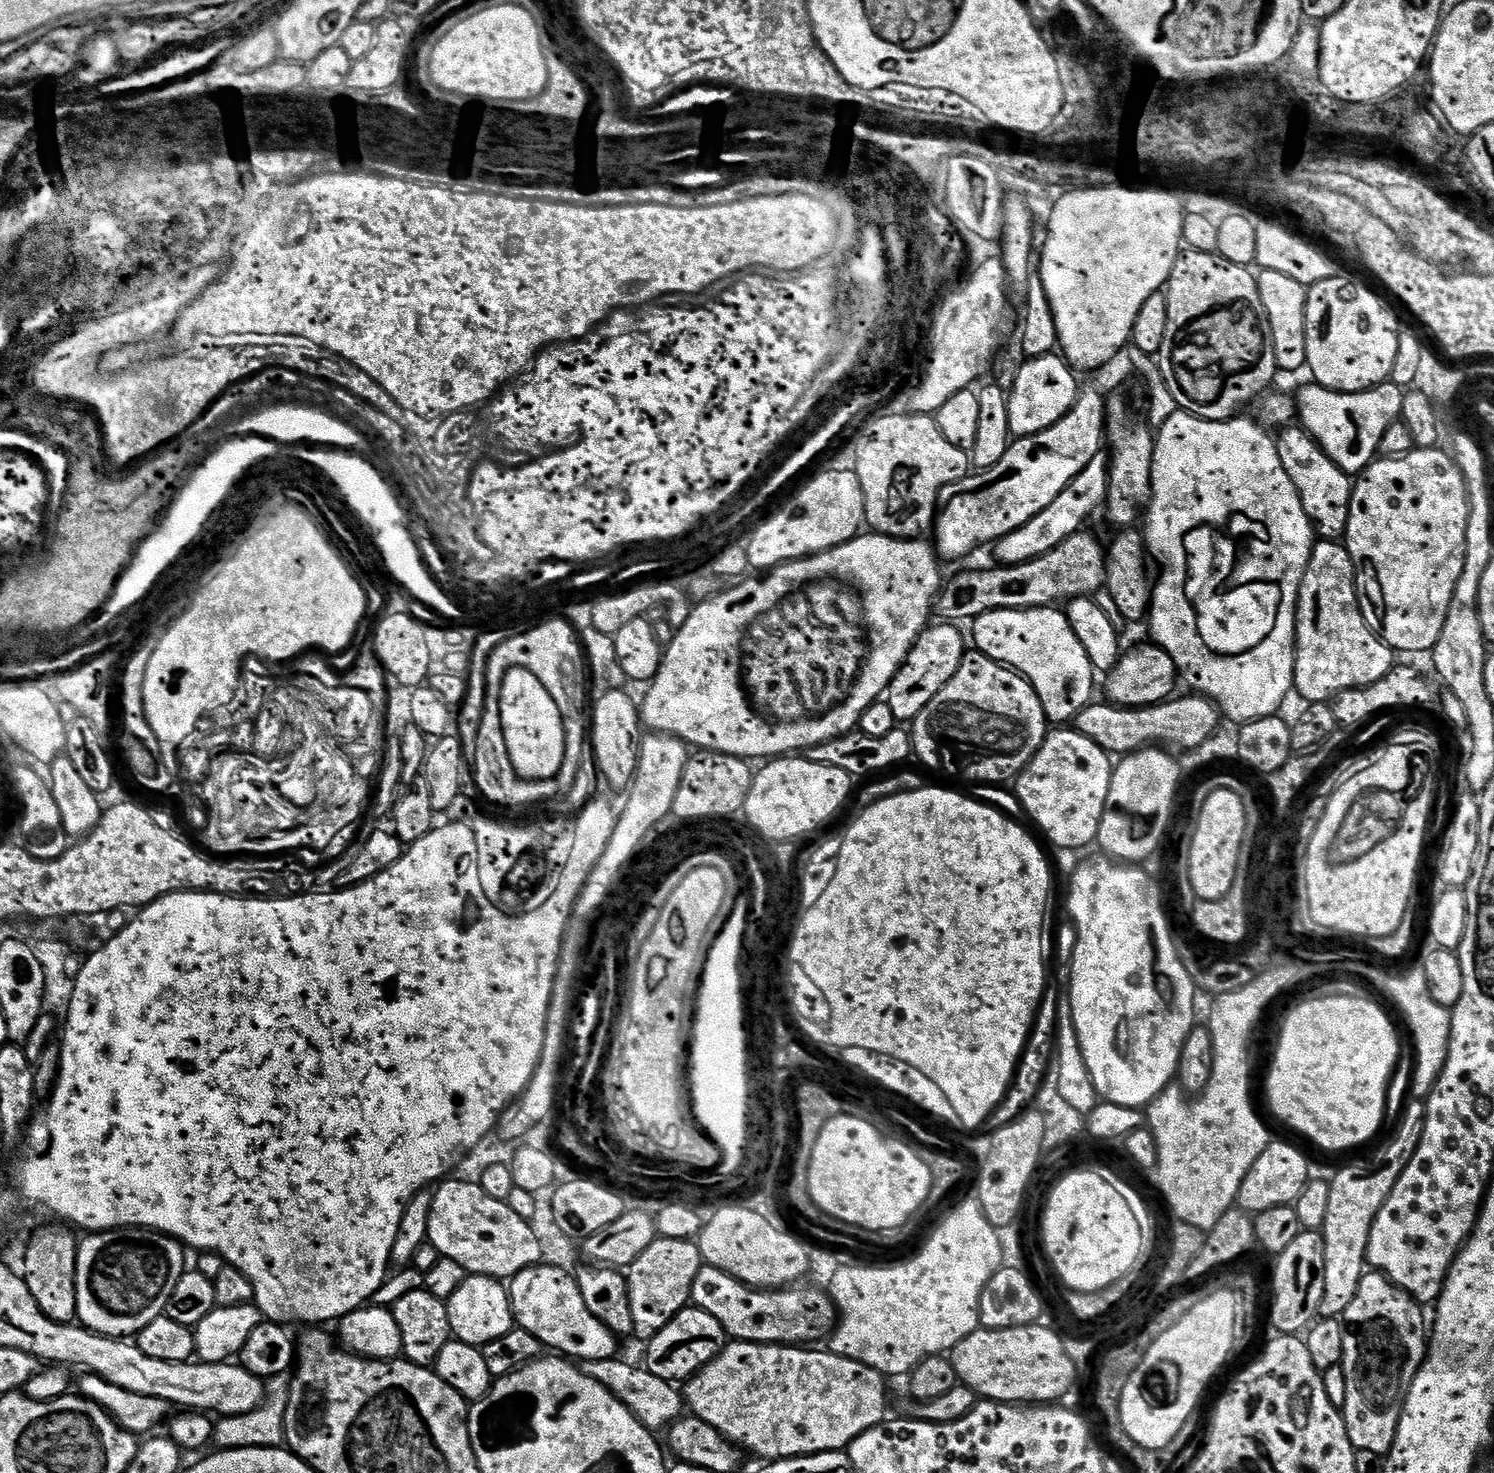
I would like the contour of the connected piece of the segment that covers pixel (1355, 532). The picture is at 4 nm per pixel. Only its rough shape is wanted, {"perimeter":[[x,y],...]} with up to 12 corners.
{"perimeter":[[1439,447],[1359,473],[1342,540],[1366,622],[1431,653],[1466,554]]}

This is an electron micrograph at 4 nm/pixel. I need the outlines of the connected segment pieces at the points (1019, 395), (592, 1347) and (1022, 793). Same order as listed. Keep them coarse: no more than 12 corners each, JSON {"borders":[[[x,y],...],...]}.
{"borders":[[[1063,355],[1023,362],[1008,392],[1010,430],[1033,436],[1082,391]],[[538,1263],[507,1285],[515,1327],[545,1349],[610,1360],[618,1337],[572,1272]],[[1049,731],[1016,777],[1029,818],[1060,848],[1095,841],[1113,757]]]}

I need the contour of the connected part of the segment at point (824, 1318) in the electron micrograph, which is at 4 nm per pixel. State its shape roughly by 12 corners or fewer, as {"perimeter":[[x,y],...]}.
{"perimeter":[[709,1264],[692,1304],[732,1340],[808,1346],[836,1303],[808,1282],[752,1288]]}

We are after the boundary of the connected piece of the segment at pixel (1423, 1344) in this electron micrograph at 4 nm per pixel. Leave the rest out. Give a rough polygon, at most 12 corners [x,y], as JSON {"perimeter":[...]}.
{"perimeter":[[1365,1271],[1342,1317],[1346,1434],[1387,1457],[1430,1328]]}

